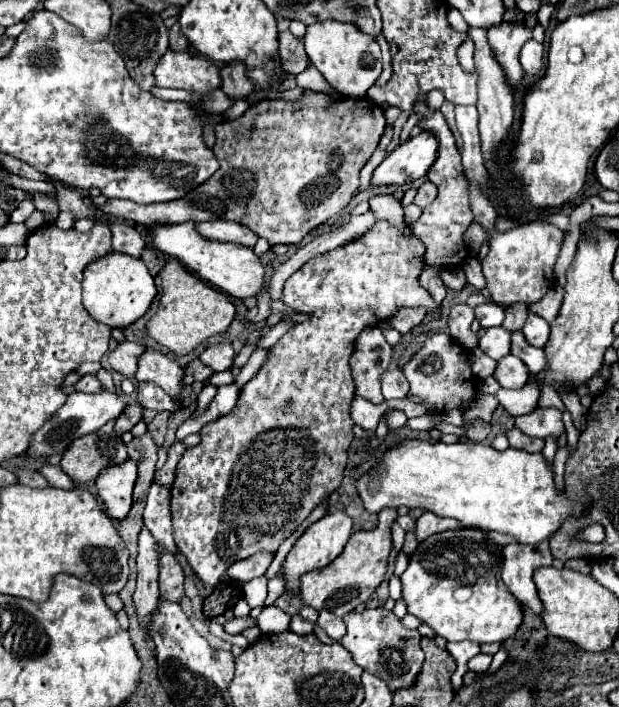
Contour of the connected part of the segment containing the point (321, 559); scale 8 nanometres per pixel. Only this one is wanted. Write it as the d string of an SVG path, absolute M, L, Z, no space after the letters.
M329 511L327 515L323 515L317 523L313 523L301 537L299 541L293 545L293 549L289 551L285 563L283 563L283 577L285 577L285 589L287 593L293 597L299 593L299 585L301 585L301 575L313 571L313 569L321 569L325 565L329 565L335 557L339 557L339 553L343 551L349 535L353 529L353 521L349 515L345 515L343 511Z

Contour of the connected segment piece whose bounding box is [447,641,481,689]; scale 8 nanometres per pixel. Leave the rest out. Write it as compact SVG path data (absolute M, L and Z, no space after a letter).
M461 641L461 643L447 643L447 651L449 651L449 653L453 655L453 659L457 661L457 671L453 673L451 681L453 681L453 687L459 689L461 683L463 683L463 675L469 671L467 661L469 661L471 657L475 657L481 649L479 649L477 643L465 643L465 641Z

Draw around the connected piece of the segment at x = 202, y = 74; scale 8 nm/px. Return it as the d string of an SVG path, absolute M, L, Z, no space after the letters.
M167 51L159 65L155 67L155 81L159 87L173 87L173 89L191 89L197 93L209 93L211 89L219 89L219 69L209 61L201 57L191 57L189 53L175 53Z

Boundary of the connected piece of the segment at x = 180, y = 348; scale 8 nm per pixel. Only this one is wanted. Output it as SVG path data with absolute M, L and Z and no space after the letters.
M169 261L161 269L161 279L163 279L161 305L157 315L151 317L147 323L147 333L159 345L167 347L175 355L187 355L211 335L227 331L235 317L235 305L231 303L229 295L209 287L193 273L185 271L179 261Z

